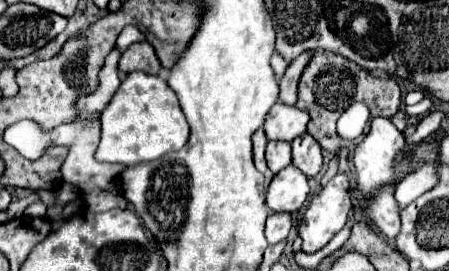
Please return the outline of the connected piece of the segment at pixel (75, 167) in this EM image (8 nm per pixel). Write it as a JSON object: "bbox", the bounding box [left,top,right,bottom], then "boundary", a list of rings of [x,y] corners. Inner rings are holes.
{"bbox":[55,49,127,211],"boundary":[[[113,49],[109,53],[109,57],[105,59],[105,65],[103,69],[99,71],[99,89],[83,99],[79,99],[79,113],[81,113],[81,119],[73,121],[71,125],[59,125],[55,129],[57,133],[57,145],[65,145],[69,147],[69,155],[61,167],[61,175],[63,175],[63,181],[71,183],[71,185],[77,185],[87,203],[87,209],[89,211],[111,211],[115,207],[127,207],[127,199],[117,193],[117,185],[115,185],[115,177],[123,171],[121,165],[107,165],[107,163],[99,163],[95,161],[95,149],[99,145],[99,115],[101,111],[105,109],[105,105],[109,103],[109,99],[113,97],[113,93],[119,89],[121,81],[117,77],[117,61],[119,61],[119,51]],[[101,191],[107,191],[107,193],[101,193]]]}

